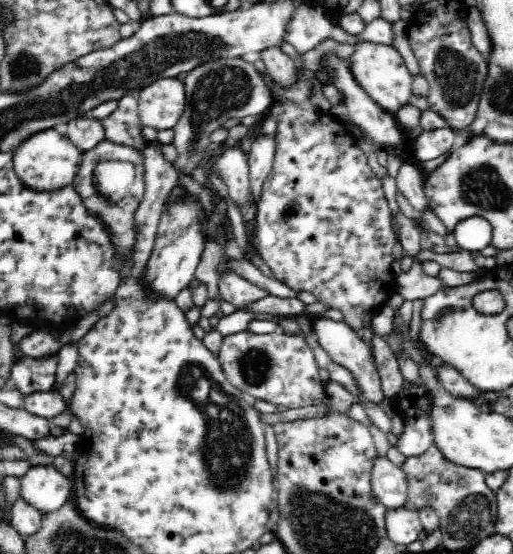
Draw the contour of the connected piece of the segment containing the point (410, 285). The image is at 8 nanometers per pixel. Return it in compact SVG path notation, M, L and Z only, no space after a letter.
M415 260L408 271L402 271L396 277L396 283L402 287L400 294L405 300L422 301L433 295L439 288L441 281L438 277L425 273L421 268L422 261Z

